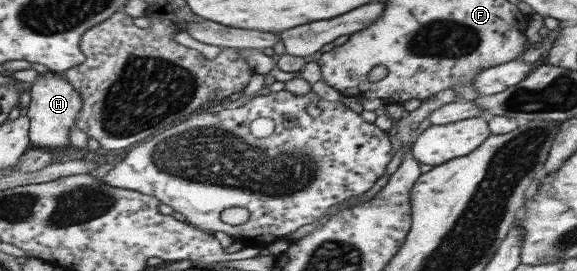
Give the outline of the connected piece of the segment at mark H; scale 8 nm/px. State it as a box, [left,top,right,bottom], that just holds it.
[27,71,83,151]

